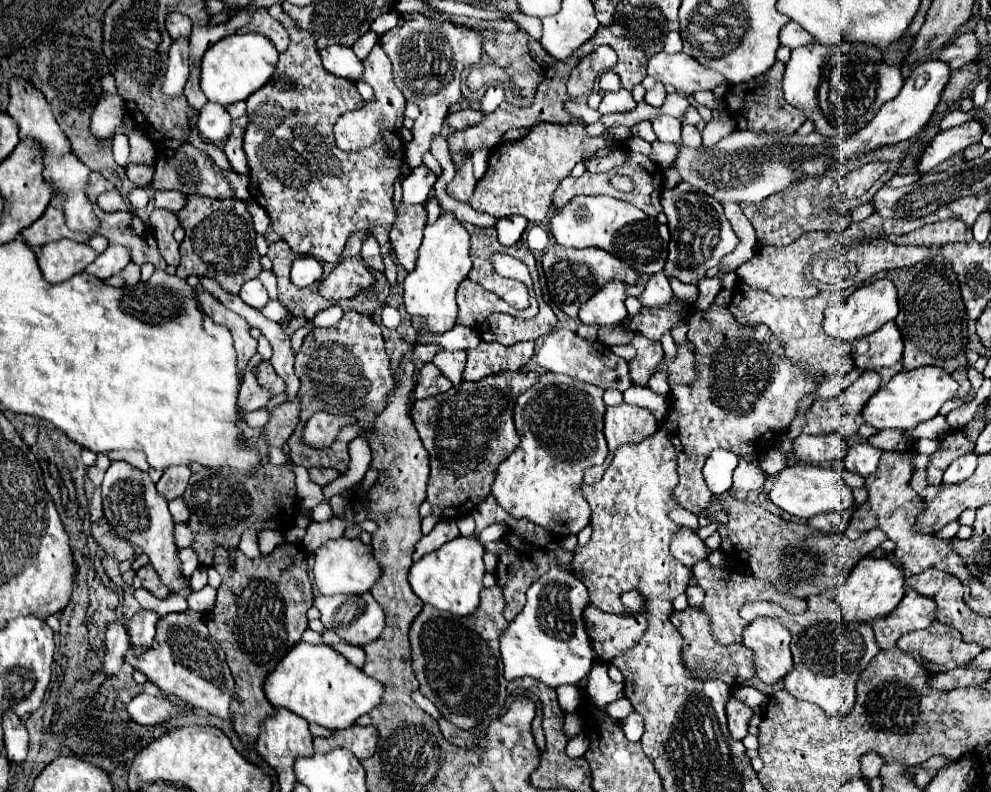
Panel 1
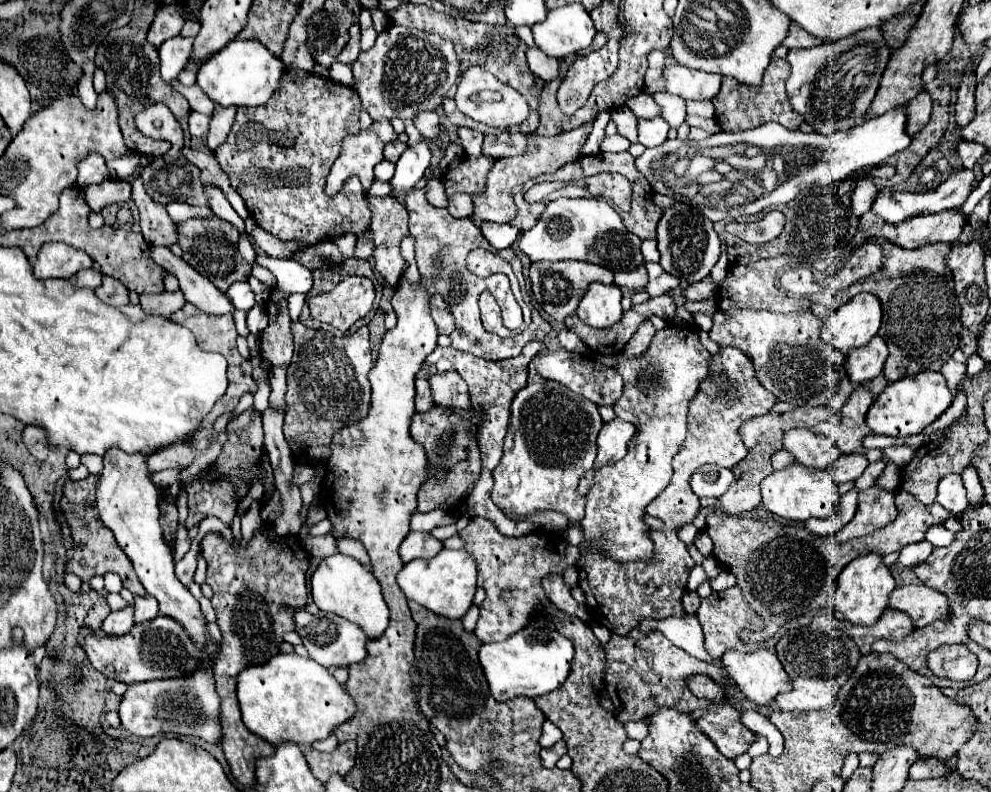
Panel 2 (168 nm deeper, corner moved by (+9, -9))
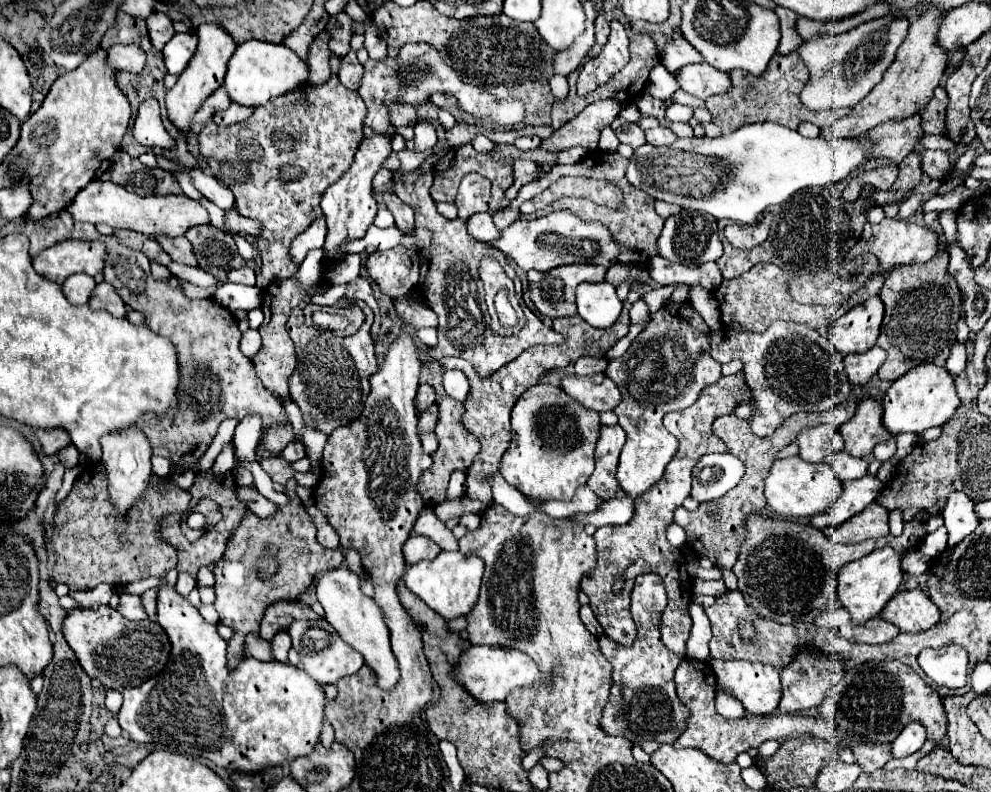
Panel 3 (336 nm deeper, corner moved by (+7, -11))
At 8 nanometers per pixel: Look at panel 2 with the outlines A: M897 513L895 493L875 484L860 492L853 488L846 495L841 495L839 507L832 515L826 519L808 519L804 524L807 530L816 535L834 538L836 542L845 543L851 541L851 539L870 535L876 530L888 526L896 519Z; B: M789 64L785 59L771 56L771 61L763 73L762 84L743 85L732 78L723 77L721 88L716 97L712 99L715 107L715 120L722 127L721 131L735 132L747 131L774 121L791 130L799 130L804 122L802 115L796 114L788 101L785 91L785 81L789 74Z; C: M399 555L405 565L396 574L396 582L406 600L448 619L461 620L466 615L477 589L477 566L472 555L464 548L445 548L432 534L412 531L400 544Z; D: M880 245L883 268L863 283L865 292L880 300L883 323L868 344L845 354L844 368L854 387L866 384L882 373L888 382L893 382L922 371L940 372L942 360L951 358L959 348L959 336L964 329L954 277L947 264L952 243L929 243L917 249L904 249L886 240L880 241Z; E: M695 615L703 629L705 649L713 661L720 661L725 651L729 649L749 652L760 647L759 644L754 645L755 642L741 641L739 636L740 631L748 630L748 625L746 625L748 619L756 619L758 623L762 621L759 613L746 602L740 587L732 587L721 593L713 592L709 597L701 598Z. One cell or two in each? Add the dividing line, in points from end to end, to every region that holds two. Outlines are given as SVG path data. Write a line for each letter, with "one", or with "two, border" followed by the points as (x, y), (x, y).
A: two, border (858, 492), (855, 512), (833, 537)
B: one
C: two, border (444, 548), (430, 558), (416, 558), (409, 560), (405, 564)
D: two, border (878, 334), (888, 350), (888, 355), (882, 369), (883, 372)
E: one

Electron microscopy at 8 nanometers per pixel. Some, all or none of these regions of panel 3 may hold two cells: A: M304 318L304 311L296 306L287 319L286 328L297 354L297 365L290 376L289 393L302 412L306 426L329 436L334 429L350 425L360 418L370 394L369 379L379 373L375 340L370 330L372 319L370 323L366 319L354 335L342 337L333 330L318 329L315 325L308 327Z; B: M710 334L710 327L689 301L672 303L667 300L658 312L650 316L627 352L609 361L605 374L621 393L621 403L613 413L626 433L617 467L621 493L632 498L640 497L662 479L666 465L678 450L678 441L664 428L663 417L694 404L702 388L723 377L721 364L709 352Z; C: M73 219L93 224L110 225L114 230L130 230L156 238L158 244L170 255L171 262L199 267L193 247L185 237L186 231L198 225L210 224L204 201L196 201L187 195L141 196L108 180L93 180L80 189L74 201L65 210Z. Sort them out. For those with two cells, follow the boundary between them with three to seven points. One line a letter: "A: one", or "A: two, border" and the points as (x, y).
A: one
B: one
C: two, border (184, 235), (158, 235), (155, 237)

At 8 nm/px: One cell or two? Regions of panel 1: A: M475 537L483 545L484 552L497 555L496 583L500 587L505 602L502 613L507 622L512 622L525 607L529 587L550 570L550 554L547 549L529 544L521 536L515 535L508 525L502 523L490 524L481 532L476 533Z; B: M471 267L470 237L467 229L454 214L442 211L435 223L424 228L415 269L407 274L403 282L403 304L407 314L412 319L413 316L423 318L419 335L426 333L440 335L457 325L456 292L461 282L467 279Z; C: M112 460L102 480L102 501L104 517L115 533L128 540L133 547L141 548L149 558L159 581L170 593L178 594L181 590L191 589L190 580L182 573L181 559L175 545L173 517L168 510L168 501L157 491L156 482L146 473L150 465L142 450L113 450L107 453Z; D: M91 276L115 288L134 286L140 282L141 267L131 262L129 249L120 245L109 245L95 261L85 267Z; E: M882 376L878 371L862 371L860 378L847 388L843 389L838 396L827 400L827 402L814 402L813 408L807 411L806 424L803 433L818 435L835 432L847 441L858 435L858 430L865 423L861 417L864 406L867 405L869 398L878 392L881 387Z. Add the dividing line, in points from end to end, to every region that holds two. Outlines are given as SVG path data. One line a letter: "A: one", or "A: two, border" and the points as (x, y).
A: two, border (511, 530), (506, 531), (495, 541), (488, 541), (483, 545)
B: one
C: two, border (112, 461), (124, 460), (145, 472)
D: two, border (130, 263), (117, 273), (103, 280)
E: one

